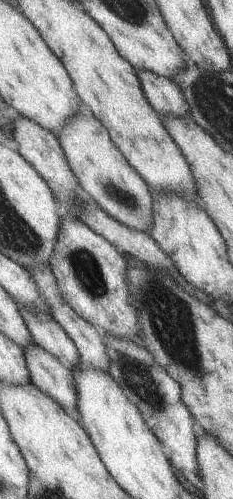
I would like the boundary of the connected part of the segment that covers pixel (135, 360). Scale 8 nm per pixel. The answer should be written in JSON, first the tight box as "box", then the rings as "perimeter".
{"box":[103,337,199,481],"perimeter":[[[103,337],[105,351],[109,360],[109,373],[120,385],[130,402],[140,410],[146,426],[162,443],[166,456],[185,476],[198,481],[199,464],[196,458],[198,428],[192,414],[181,397],[181,386],[159,365],[152,354],[134,340]]]}

